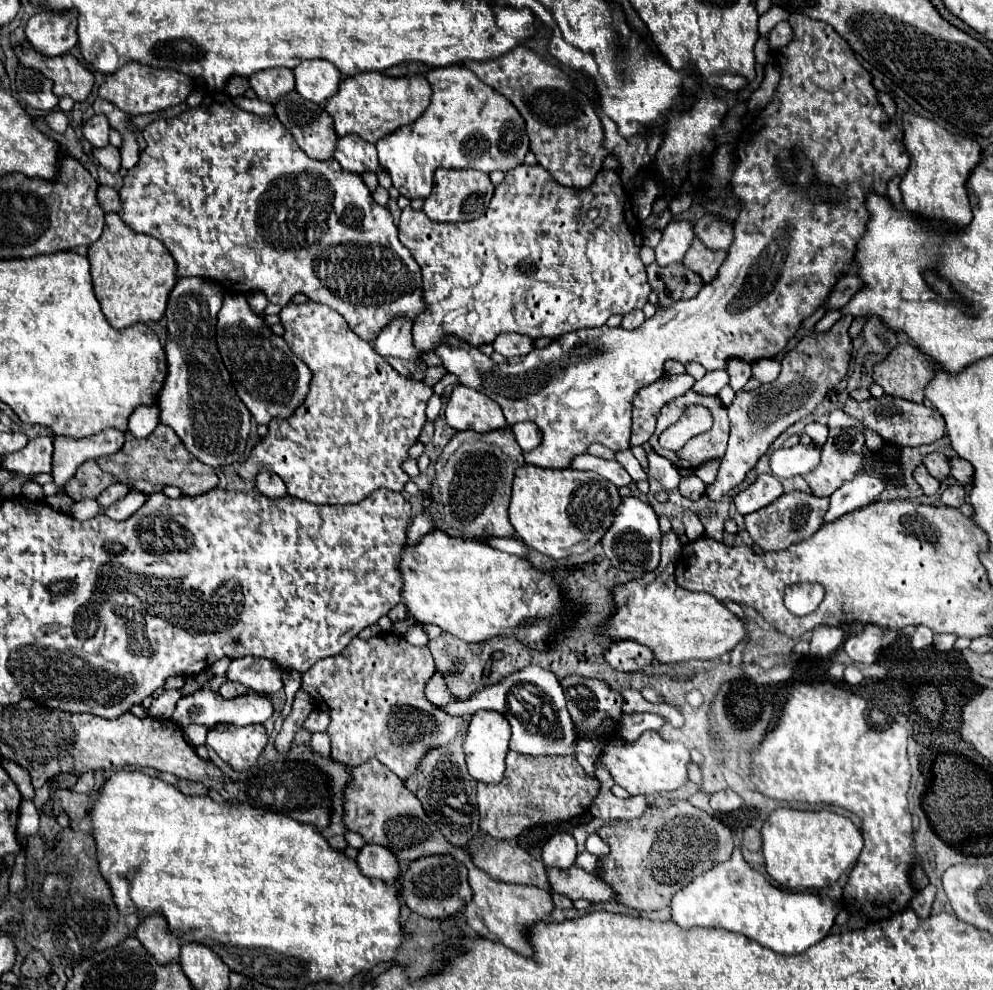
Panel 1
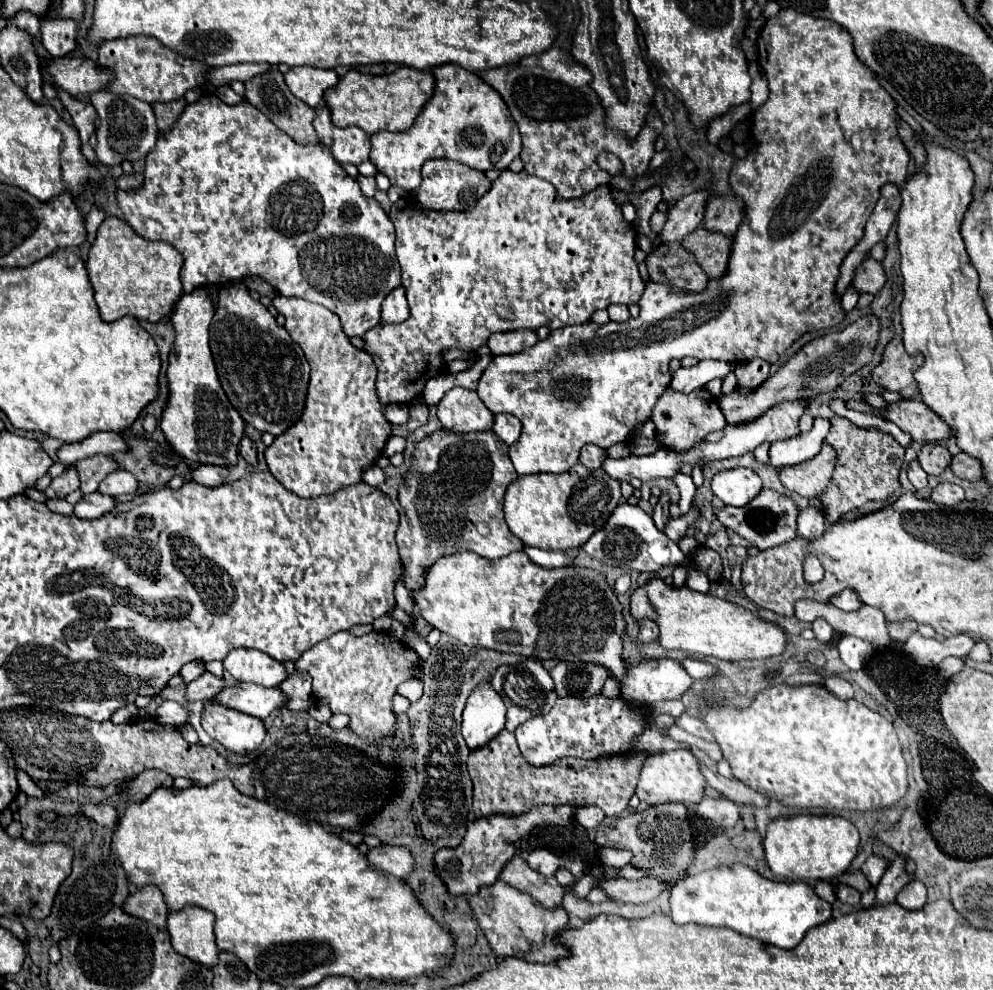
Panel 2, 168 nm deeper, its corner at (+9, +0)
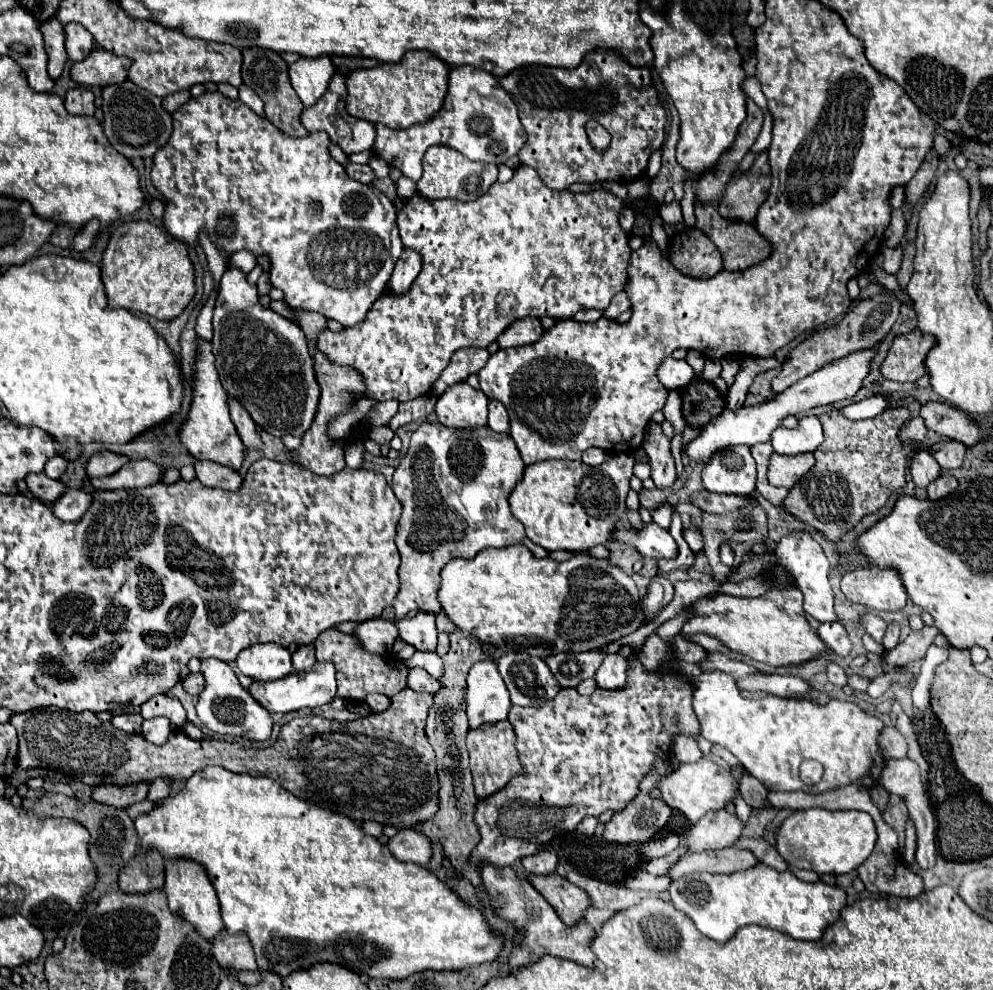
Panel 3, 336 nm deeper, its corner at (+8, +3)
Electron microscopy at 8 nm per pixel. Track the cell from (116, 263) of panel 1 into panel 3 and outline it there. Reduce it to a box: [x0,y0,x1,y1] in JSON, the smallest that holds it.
[101,222,195,320]

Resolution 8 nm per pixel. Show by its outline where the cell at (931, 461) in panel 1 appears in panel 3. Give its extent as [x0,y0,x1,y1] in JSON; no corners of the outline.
[929,440,967,470]

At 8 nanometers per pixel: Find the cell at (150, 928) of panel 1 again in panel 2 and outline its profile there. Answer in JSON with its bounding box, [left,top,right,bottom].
[124,887,168,929]

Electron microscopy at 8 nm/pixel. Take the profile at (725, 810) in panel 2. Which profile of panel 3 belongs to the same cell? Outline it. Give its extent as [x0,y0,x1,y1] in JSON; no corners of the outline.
[685,810,743,852]

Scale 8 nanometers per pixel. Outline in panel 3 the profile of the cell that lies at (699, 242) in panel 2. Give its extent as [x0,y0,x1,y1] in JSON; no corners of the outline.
[695,196,771,270]

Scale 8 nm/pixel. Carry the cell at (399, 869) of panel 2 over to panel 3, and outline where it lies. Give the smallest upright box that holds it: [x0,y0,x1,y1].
[387,828,433,866]

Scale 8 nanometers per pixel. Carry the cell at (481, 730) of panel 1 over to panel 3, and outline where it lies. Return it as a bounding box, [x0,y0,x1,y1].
[465,660,511,728]

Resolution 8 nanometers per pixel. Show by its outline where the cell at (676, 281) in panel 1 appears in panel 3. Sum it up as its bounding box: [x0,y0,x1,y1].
[671,228,723,278]

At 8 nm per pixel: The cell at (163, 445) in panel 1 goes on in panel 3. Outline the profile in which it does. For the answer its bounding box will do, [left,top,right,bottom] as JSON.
[25,472,65,504]

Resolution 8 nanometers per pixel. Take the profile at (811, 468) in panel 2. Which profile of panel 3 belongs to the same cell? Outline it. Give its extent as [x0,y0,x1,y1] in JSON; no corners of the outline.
[767,454,815,488]

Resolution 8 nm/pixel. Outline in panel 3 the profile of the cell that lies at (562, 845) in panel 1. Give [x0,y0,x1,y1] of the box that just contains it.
[521,850,557,874]

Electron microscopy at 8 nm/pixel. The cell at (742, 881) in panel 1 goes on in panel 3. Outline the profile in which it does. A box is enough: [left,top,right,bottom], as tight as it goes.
[669,864,847,942]

